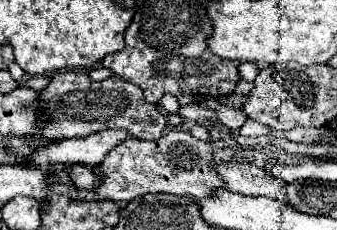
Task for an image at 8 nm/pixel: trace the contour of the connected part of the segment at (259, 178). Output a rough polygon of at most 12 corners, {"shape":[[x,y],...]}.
{"shape":[[215,163],[231,191],[289,207],[285,185],[251,163]]}

